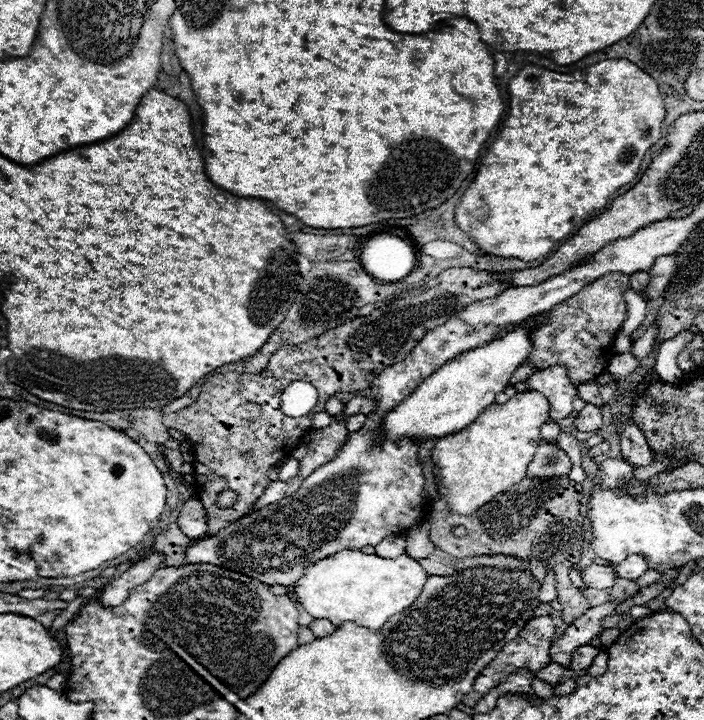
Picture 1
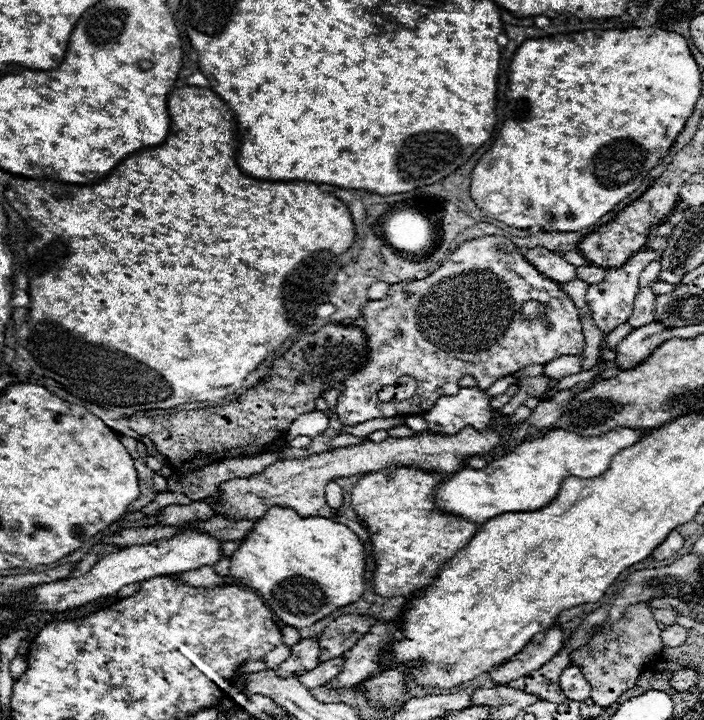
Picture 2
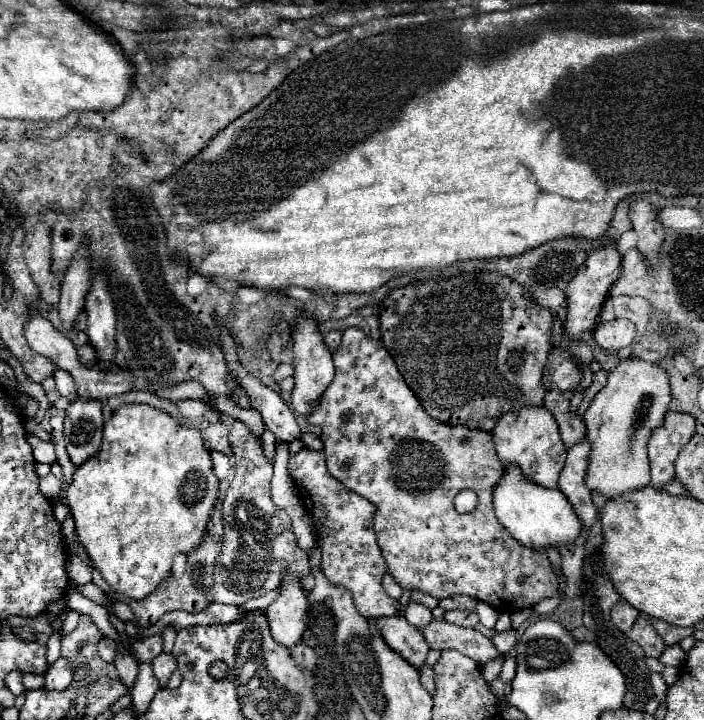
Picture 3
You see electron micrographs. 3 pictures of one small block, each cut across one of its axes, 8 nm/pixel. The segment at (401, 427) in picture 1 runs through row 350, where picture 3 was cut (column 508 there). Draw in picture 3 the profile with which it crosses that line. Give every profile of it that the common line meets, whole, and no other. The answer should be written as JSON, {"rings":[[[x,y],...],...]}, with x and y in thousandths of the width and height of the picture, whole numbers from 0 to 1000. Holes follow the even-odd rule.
{"rings":[[[736,647],[716,653],[713,664],[702,675],[702,708],[710,728],[747,761],[770,764],[778,758],[795,758],[813,753],[824,742],[824,722],[815,714],[807,692],[795,681],[776,681],[773,675],[759,675],[741,664]]]}

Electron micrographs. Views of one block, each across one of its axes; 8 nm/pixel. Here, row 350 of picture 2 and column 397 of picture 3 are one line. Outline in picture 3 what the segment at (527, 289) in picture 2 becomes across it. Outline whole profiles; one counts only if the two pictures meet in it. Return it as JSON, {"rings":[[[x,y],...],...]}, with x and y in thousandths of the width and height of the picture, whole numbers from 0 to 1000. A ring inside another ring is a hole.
{"rings":[[[494,456],[489,458],[486,467],[486,478],[483,483],[472,492],[474,497],[474,511],[477,511],[477,522],[472,528],[472,533],[466,536],[466,542],[455,550],[452,564],[438,575],[438,589],[457,594],[457,614],[460,614],[460,631],[463,631],[463,644],[469,658],[483,667],[491,678],[497,678],[506,686],[514,686],[520,694],[526,694],[537,708],[531,717],[531,736],[537,744],[537,756],[543,761],[545,778],[551,783],[551,794],[560,800],[560,806],[571,814],[571,817],[582,817],[582,819],[599,819],[608,822],[619,831],[634,831],[634,828],[645,828],[645,825],[665,825],[676,833],[685,833],[713,850],[733,850],[750,842],[764,839],[773,831],[781,831],[790,825],[793,819],[793,806],[790,797],[778,781],[778,772],[770,764],[747,764],[741,756],[736,756],[733,747],[727,747],[724,739],[719,739],[719,733],[707,725],[705,714],[702,714],[702,700],[699,700],[699,681],[702,672],[710,667],[713,661],[713,642],[707,642],[707,631],[702,625],[702,614],[699,614],[699,603],[696,600],[685,600],[685,597],[673,597],[665,592],[642,592],[642,589],[631,589],[631,586],[619,586],[616,581],[611,581],[599,561],[594,558],[594,553],[588,550],[588,544],[580,539],[580,533],[574,531],[571,519],[565,517],[554,489],[545,483],[545,478],[540,472],[531,472],[526,467],[520,467],[511,456]],[[653,681],[673,681],[679,686],[679,703],[668,711],[668,714],[651,714],[645,706],[645,692]]]}

